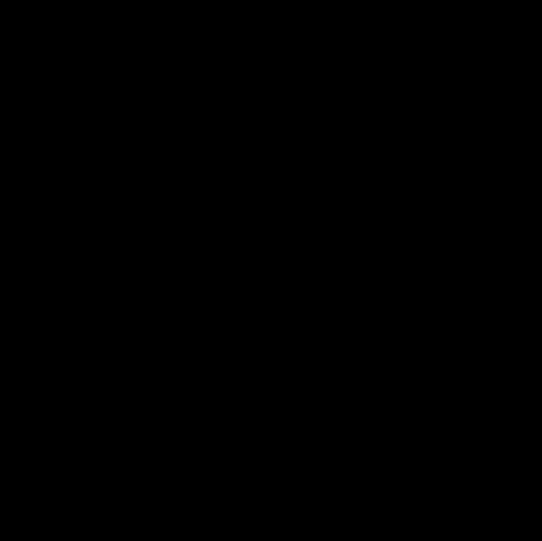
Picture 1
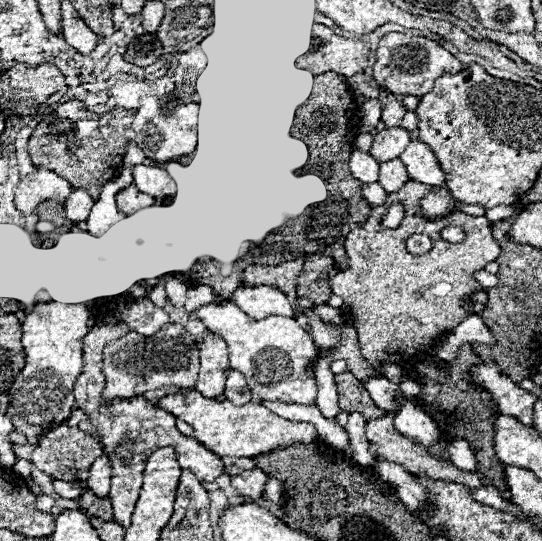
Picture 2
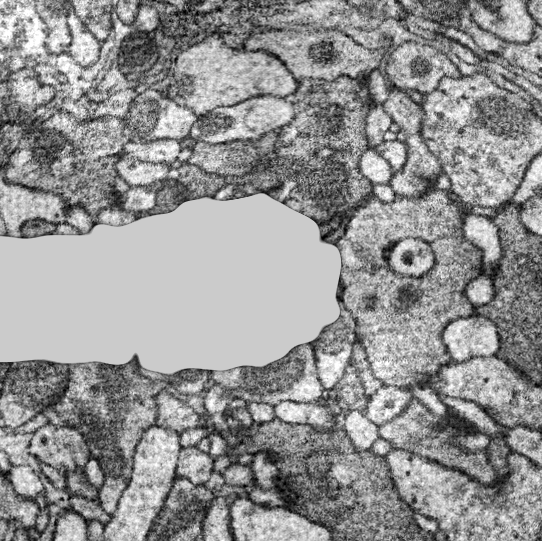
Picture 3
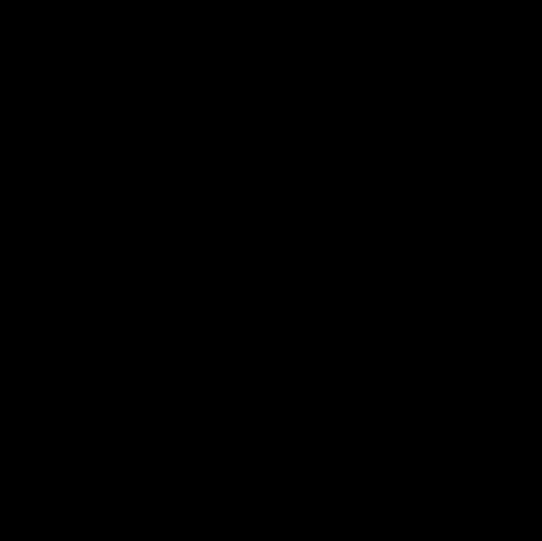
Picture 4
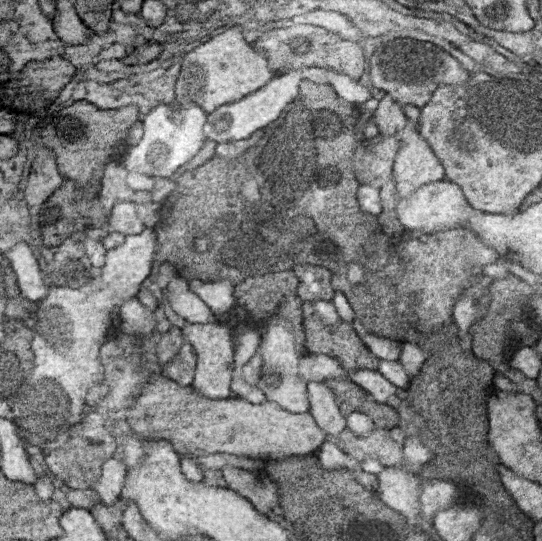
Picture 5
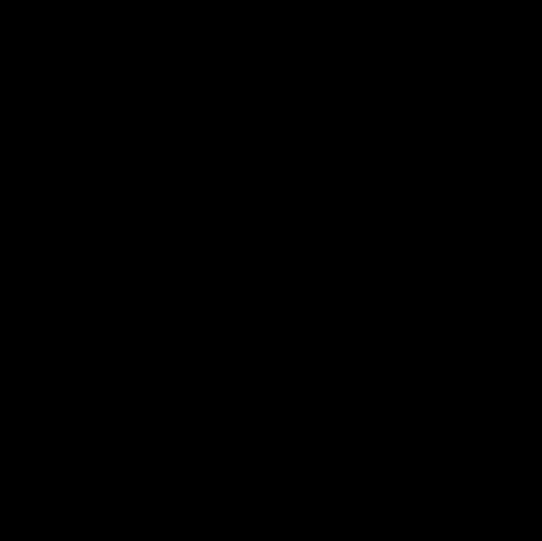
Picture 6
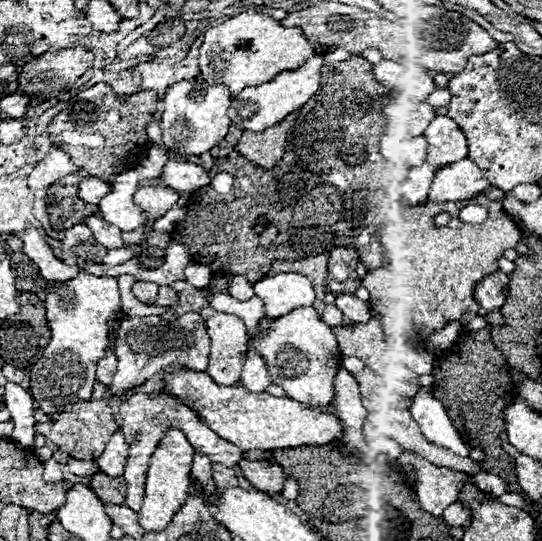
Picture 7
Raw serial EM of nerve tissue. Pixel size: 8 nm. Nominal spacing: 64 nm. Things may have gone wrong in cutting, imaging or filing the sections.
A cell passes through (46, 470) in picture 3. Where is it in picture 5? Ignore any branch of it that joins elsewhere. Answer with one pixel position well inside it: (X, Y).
(80, 499)

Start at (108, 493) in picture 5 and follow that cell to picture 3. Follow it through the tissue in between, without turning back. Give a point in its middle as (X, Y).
(94, 473)

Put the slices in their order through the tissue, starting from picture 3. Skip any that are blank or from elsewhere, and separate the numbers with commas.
3, 2, 7, 5

